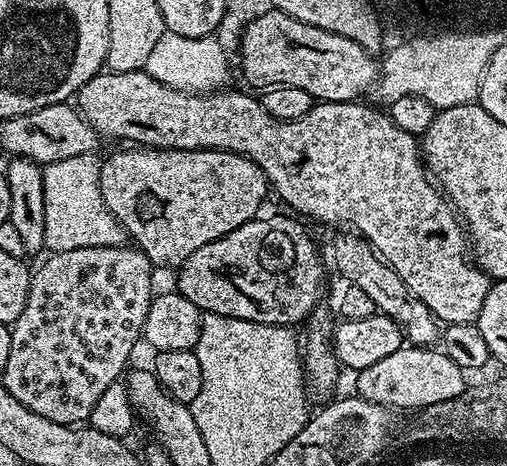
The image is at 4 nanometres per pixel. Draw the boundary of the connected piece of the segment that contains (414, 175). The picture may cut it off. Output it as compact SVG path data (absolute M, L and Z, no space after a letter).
M134 70L126 71L125 73L101 71L90 78L81 87L80 92L75 94L74 105L101 138L117 137L120 143L131 143L136 147L151 147L153 149L224 149L227 153L240 153L243 157L250 158L263 171L264 178L268 180L271 192L273 194L277 193L293 209L289 209L293 214L299 215L301 218L313 217L314 220L321 221L324 225L351 227L361 237L368 240L372 248L380 254L383 261L390 267L394 267L394 271L398 271L398 275L404 280L410 292L418 299L422 299L422 303L426 303L426 307L430 307L430 311L436 316L437 321L448 325L457 325L458 323L472 323L479 318L482 307L486 303L486 295L490 288L490 278L476 264L473 254L470 252L470 238L465 226L462 224L456 210L452 208L452 202L434 184L433 178L425 166L421 146L413 134L402 131L402 127L398 127L392 122L383 108L371 109L368 105L360 105L364 103L359 100L322 101L313 104L312 109L306 111L306 115L302 115L302 119L279 121L274 119L274 115L270 115L261 107L259 100L255 96L251 97L248 93L239 93L238 90L230 88L224 87L217 92L210 93L183 93L180 90L168 87L164 83L160 83L145 71Z

